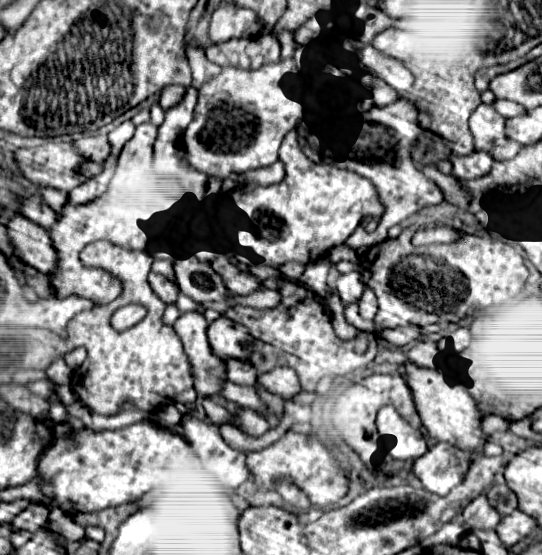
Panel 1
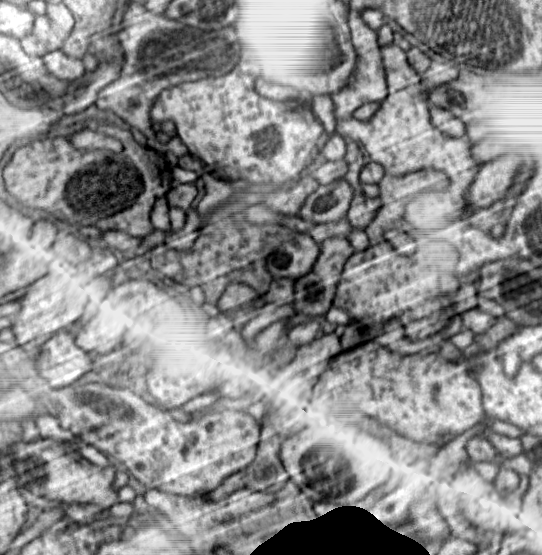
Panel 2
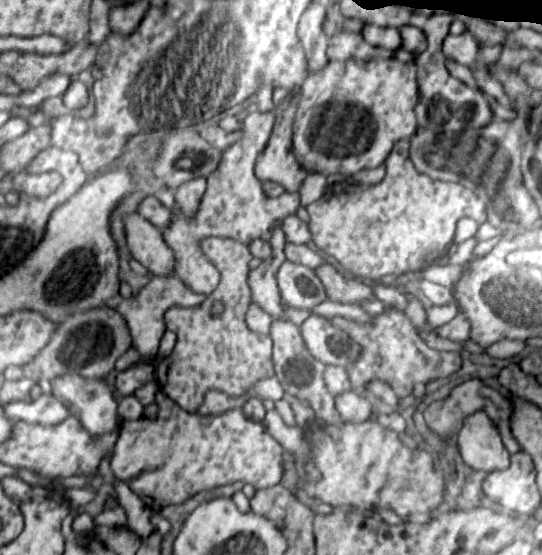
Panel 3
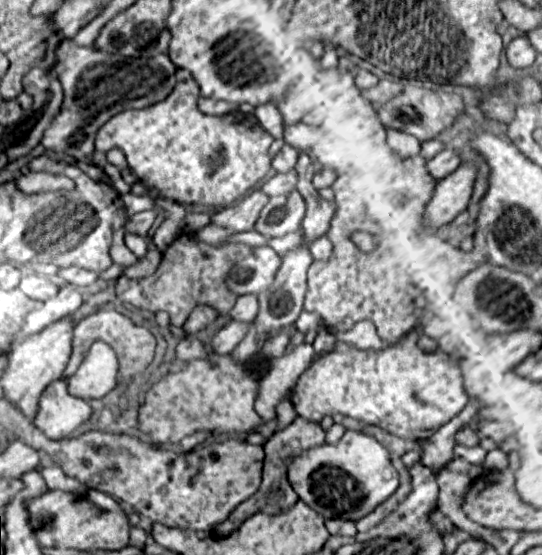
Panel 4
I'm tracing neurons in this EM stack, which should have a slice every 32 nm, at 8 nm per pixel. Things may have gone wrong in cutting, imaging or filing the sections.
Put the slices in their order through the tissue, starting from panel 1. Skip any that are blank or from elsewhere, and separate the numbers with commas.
1, 2, 4, 3

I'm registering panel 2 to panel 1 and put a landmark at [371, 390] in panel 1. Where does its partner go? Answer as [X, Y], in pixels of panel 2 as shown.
[151, 300]

